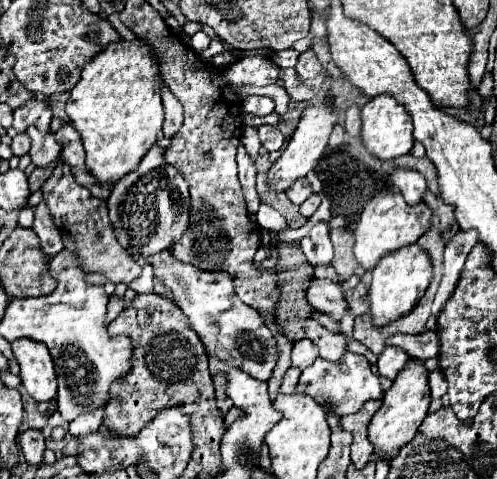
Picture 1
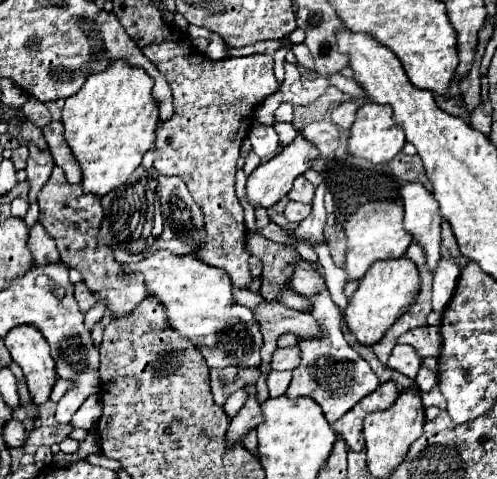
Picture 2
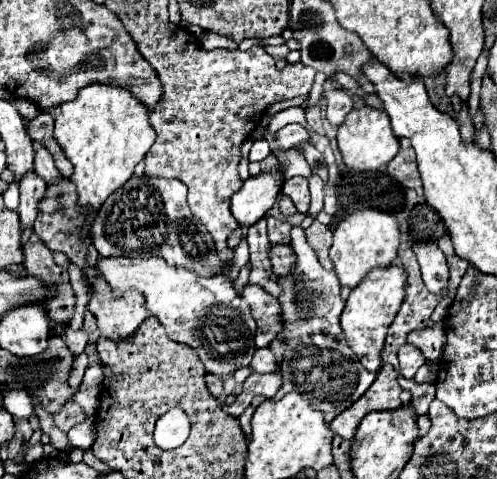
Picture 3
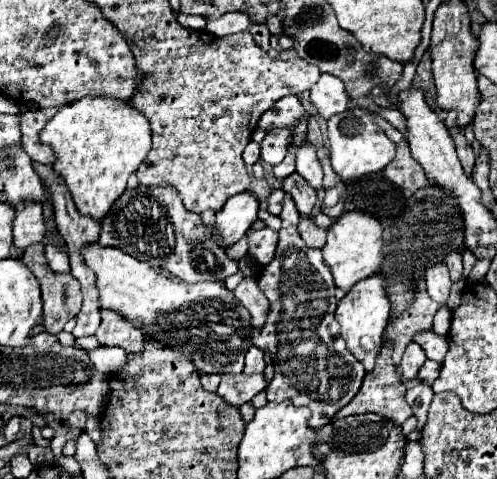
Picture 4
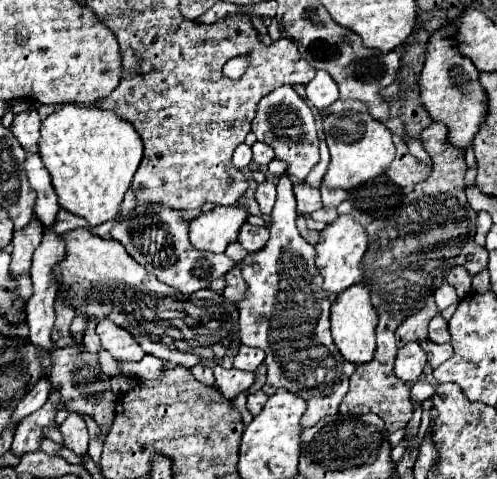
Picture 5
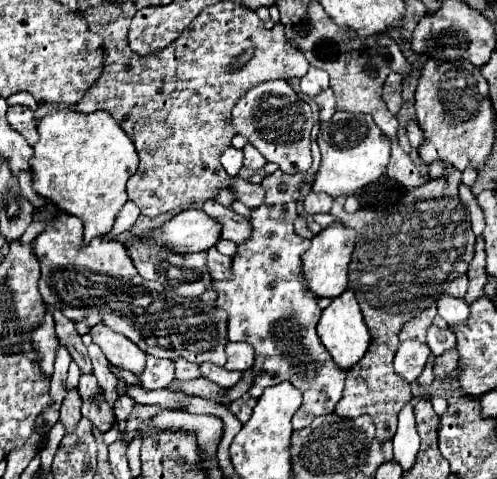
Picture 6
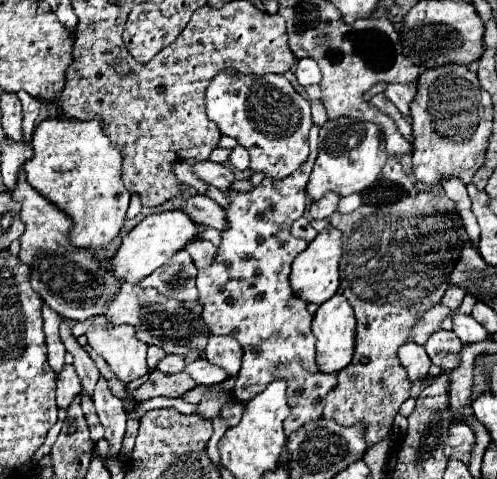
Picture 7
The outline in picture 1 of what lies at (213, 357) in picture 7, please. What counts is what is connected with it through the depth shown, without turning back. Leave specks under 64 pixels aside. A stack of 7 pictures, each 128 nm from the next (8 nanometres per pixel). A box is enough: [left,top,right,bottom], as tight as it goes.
[292,338,318,370]

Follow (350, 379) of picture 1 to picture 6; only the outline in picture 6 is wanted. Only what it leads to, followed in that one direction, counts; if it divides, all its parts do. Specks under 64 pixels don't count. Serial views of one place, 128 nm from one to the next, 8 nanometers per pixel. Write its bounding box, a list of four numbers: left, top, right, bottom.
[210,140,346,430]

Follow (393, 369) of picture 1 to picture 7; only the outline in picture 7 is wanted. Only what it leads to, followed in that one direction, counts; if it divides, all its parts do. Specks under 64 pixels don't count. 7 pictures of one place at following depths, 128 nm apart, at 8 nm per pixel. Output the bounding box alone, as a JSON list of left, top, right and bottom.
[398,342,432,380]

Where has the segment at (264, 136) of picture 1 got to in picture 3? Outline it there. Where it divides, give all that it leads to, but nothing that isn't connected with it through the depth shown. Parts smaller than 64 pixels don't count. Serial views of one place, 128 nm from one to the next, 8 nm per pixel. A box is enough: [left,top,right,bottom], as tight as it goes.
[248,140,270,162]

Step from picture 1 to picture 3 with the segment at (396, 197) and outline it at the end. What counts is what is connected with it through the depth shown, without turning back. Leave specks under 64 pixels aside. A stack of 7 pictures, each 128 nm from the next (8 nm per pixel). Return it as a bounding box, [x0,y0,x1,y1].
[330,208,400,288]

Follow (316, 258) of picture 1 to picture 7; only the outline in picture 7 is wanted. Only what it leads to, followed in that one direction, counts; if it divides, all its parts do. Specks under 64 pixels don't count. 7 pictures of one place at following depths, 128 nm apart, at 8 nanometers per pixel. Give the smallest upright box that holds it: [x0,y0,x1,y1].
[206,70,310,180]

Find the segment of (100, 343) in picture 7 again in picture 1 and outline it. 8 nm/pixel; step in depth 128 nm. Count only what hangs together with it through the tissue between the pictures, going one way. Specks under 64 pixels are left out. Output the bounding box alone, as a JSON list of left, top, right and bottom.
[42,162,142,287]

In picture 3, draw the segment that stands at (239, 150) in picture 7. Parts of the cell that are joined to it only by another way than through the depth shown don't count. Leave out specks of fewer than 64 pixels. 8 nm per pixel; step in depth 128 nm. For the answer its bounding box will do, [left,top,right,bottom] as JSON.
[274,124,308,152]

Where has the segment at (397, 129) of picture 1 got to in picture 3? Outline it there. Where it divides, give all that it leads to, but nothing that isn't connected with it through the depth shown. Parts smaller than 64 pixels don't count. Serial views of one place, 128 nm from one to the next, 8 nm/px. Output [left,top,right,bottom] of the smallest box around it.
[336,108,400,172]

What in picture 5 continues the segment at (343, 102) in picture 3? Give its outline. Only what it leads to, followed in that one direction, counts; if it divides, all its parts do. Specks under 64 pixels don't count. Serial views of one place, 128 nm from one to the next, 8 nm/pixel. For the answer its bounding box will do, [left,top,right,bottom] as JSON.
[306,70,338,108]

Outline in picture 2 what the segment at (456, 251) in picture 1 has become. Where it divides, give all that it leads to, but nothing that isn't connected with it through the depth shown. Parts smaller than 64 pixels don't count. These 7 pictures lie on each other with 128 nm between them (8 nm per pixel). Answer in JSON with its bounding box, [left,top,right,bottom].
[432,258,460,310]

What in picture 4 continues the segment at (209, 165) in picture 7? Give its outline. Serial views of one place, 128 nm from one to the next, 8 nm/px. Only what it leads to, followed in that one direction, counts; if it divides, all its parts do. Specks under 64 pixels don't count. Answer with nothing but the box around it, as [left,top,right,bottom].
[268,190,284,214]

